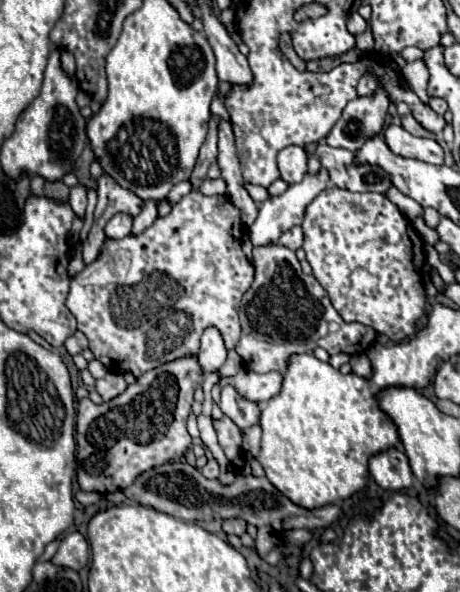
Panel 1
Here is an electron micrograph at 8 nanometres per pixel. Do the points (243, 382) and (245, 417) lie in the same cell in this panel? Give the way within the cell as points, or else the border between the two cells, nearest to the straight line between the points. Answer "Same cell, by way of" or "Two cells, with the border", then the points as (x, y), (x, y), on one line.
Two cells, with the border (222, 388), (225, 388), (225, 385), (233, 385), (233, 387), (239, 392), (239, 395), (242, 395), (246, 400), (258, 401), (262, 404)

